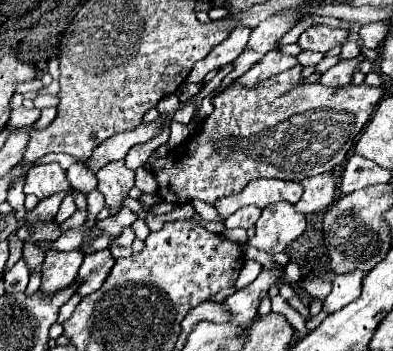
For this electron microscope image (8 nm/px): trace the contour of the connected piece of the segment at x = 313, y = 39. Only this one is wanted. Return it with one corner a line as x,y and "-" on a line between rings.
315,25
311,29
307,29
297,45
305,51
319,51
319,53
327,53
329,49
343,45
347,41
347,31
343,29
333,29
329,25

